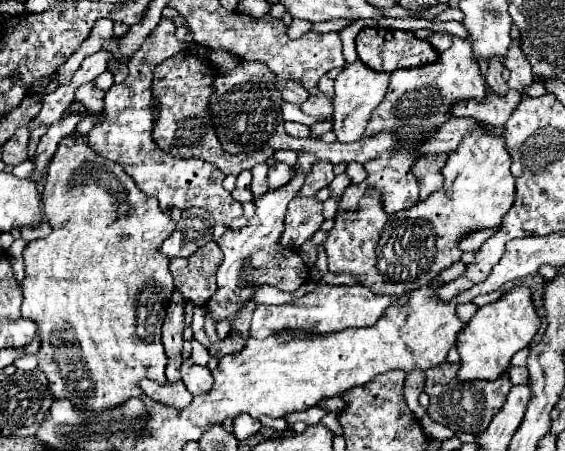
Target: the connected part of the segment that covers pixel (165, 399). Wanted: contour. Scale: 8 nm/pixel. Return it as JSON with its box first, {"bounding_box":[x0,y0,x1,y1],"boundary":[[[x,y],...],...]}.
{"bounding_box":[141,380,191,408],"boundary":[[[179,380],[175,384],[171,382],[165,382],[163,386],[159,384],[153,384],[153,382],[141,382],[141,388],[147,396],[151,396],[153,400],[157,402],[163,402],[163,404],[169,404],[169,406],[175,406],[175,408],[185,408],[191,404],[191,394],[187,392],[185,384]]]}

